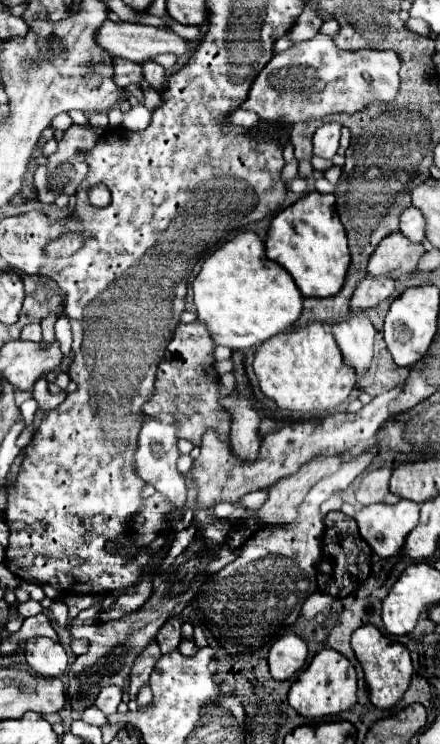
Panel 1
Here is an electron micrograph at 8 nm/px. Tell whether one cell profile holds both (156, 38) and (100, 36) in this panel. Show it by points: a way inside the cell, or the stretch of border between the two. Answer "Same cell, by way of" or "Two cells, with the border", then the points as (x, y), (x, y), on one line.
Same cell, by way of (146, 32)

